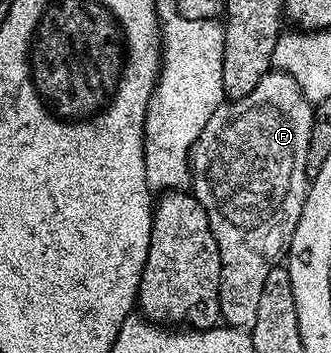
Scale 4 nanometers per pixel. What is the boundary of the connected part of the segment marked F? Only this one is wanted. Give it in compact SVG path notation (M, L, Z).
M271 69L261 78L259 85L247 93L247 97L234 99L221 104L215 113L211 113L211 121L203 128L203 133L193 142L189 150L189 169L191 172L191 194L203 205L207 213L207 221L211 221L211 233L215 233L215 241L219 245L221 258L221 280L219 281L219 309L224 326L238 331L249 331L255 325L255 317L259 317L259 296L263 294L263 284L267 281L267 273L278 266L288 256L291 237L295 233L295 225L299 225L299 213L303 213L305 195L309 191L311 176L307 173L307 145L311 141L311 125L313 124L314 104L299 89L297 82L285 71Z

